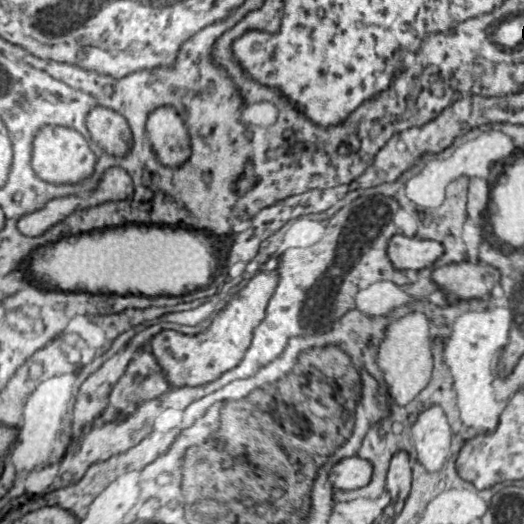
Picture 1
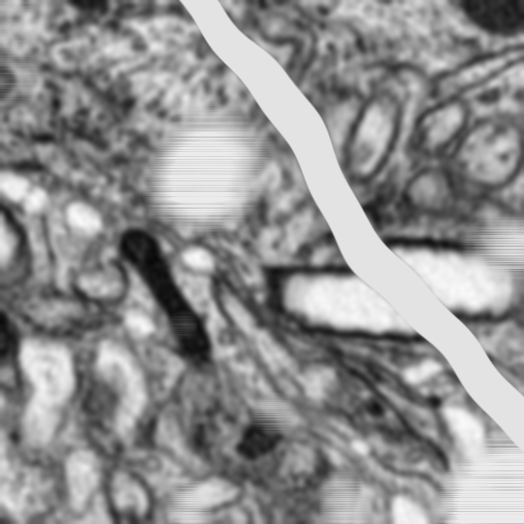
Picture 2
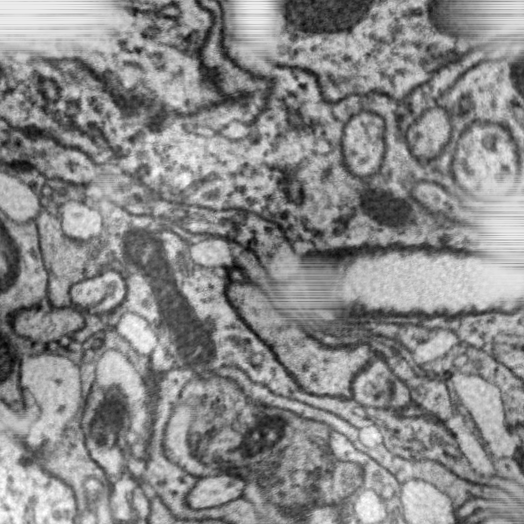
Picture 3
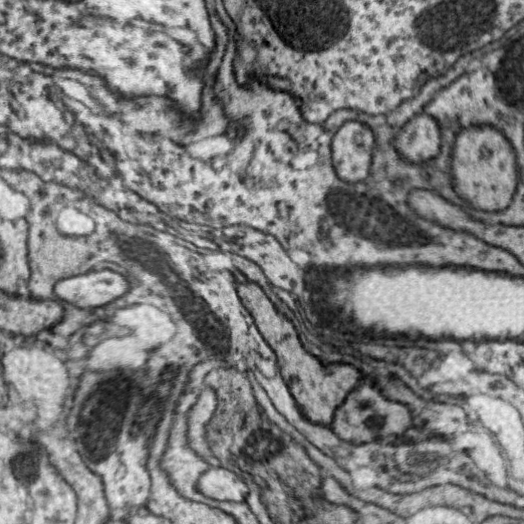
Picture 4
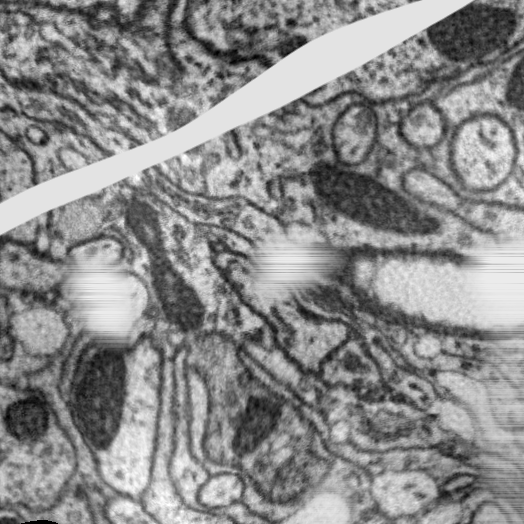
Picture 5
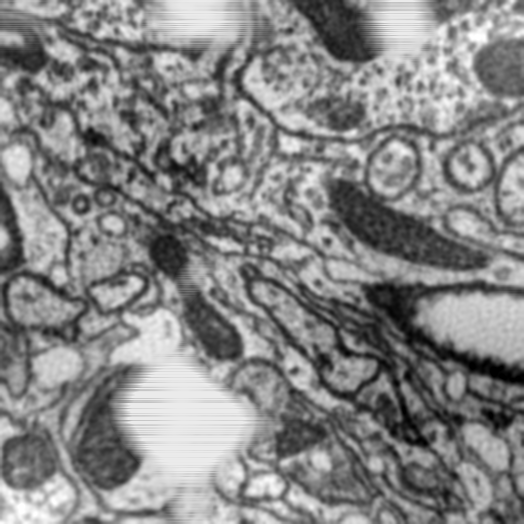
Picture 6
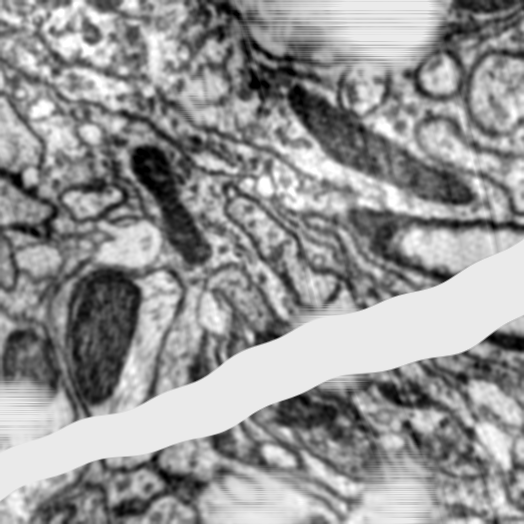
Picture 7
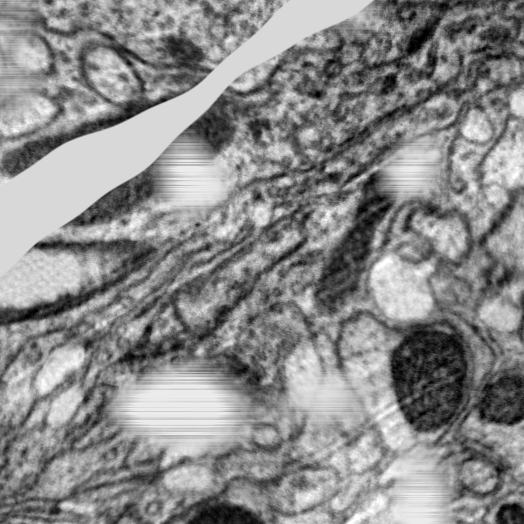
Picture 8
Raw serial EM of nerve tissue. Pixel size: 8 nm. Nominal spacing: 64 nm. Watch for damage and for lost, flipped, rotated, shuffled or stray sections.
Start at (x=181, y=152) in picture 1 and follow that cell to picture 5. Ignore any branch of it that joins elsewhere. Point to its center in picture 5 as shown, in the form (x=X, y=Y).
(x=355, y=134)

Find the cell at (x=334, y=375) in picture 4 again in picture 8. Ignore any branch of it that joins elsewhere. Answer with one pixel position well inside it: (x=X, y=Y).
(x=234, y=279)

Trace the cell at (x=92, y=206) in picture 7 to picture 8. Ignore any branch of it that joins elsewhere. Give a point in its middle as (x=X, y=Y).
(x=449, y=237)

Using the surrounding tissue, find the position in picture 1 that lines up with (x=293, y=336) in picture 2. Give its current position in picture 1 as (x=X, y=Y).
(x=201, y=304)

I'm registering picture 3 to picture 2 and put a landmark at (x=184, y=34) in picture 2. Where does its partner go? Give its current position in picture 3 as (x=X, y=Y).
(x=169, y=34)

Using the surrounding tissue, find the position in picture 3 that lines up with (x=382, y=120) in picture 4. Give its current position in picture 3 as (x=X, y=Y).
(x=397, y=107)

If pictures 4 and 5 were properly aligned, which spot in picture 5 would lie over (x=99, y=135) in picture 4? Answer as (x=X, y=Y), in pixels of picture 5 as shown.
(x=77, y=79)

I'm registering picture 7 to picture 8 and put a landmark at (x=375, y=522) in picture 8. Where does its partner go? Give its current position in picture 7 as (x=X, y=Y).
(x=163, y=521)

